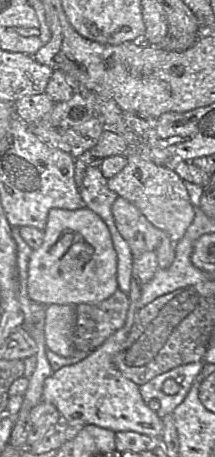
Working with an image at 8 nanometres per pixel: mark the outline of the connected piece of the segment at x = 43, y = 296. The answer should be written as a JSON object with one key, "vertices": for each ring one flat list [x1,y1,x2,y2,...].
{"vertices":[[51,209,44,240,33,250,27,271,28,298,41,305,98,303,118,290,117,253,106,223,93,211]]}

